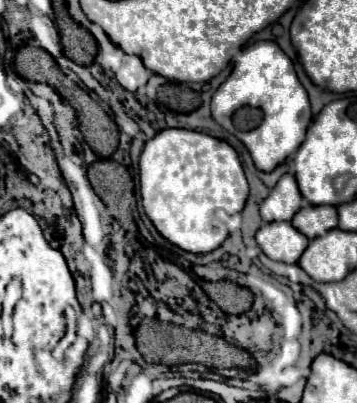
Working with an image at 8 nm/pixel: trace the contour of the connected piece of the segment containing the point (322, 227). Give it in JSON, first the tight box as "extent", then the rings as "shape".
{"extent":[292,204,338,240],"shape":[[[306,204],[304,210],[296,212],[296,218],[292,218],[292,226],[312,240],[338,226],[338,212],[334,206],[308,206]]]}

